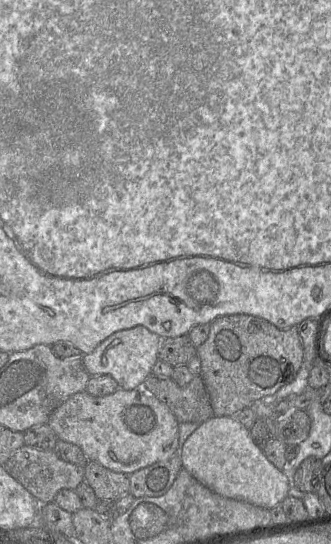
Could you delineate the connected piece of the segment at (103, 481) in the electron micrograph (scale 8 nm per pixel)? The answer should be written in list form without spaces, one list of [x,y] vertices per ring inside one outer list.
[[[92,460],[83,469],[85,482],[92,487],[98,499],[116,501],[130,493],[129,475],[114,472]]]

